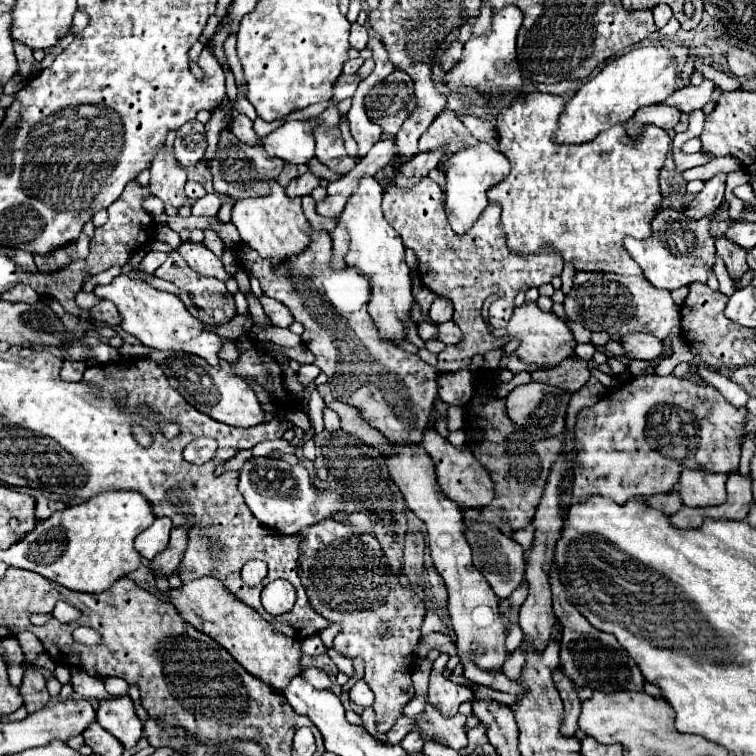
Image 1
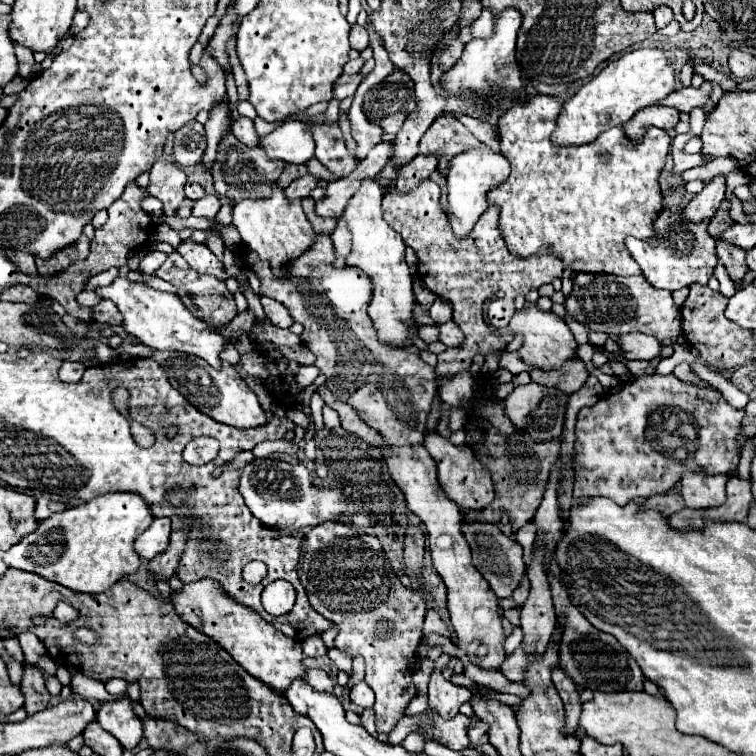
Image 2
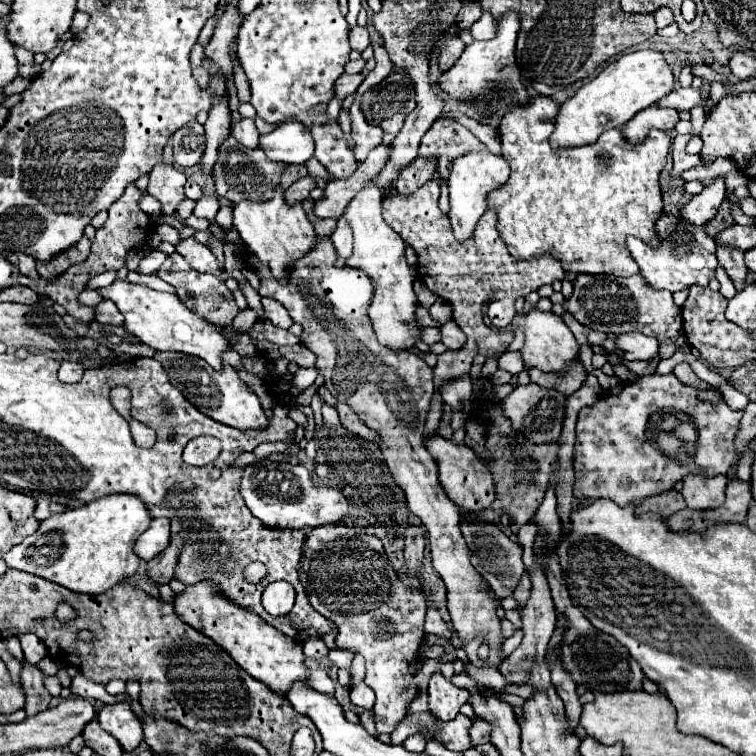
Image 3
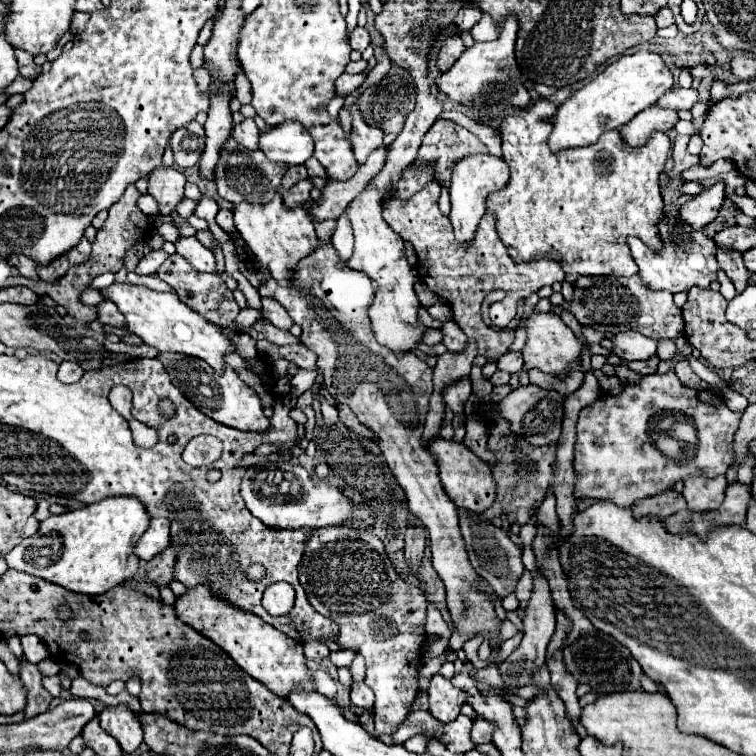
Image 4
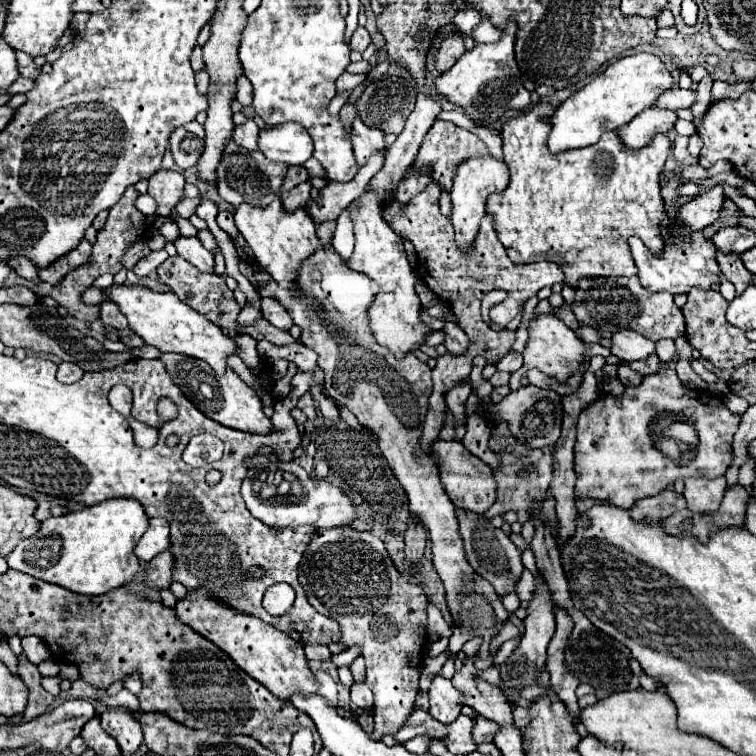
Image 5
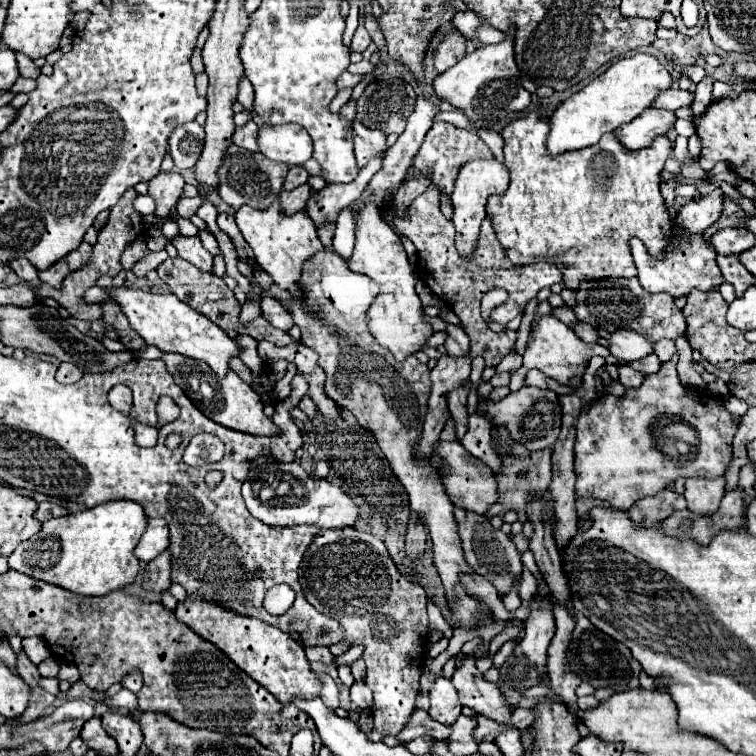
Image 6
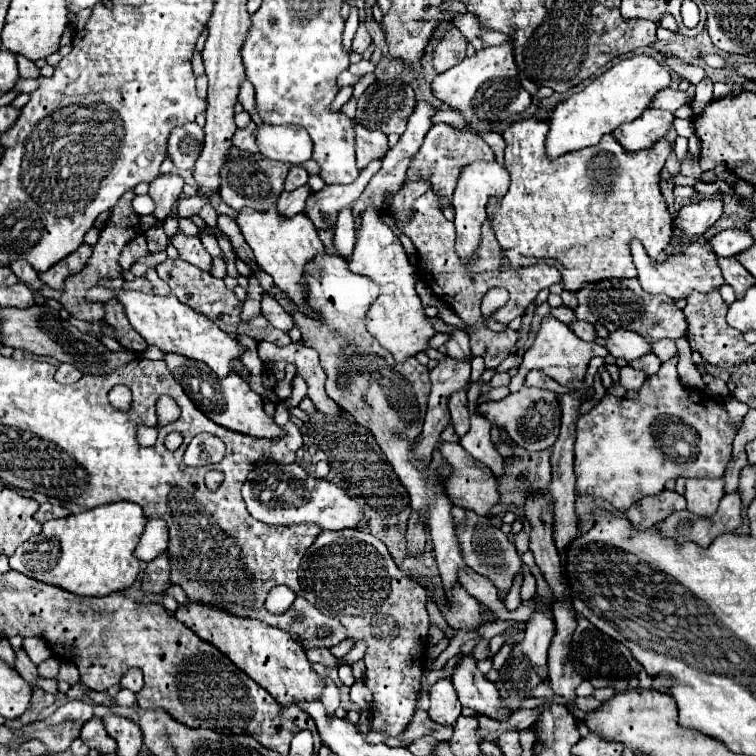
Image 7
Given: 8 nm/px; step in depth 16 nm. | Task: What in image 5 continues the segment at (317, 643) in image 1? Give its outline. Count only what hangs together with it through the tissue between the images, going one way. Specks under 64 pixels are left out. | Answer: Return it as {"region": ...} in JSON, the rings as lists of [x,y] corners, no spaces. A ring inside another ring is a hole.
{"region":[[[308,644],[308,646],[304,646],[304,650],[306,650],[306,658],[308,658],[308,660],[330,660],[330,658],[332,658],[328,646]]]}

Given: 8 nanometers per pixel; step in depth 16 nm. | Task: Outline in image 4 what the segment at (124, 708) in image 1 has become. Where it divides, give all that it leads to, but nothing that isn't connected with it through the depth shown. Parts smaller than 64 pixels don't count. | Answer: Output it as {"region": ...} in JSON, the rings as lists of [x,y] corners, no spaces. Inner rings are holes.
{"region":[[[128,706],[106,708],[98,718],[102,728],[118,740],[124,754],[132,754],[142,744],[142,726]]]}

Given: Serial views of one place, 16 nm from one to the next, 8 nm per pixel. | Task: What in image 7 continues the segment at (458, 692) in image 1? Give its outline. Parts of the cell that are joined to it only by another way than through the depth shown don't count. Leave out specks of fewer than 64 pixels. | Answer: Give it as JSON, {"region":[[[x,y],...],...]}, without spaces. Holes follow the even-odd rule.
{"region":[[[448,678],[438,680],[434,686],[430,686],[430,710],[428,710],[428,714],[436,724],[454,726],[460,712],[462,712],[462,706],[460,706],[456,690]]]}

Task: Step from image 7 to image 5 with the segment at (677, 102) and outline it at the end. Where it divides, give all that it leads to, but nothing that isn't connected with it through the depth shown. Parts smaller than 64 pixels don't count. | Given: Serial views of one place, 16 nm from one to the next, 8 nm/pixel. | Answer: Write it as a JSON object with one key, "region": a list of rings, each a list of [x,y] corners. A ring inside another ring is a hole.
{"region":[[[670,88],[668,92],[662,92],[656,100],[658,108],[668,108],[668,110],[678,110],[678,108],[690,108],[696,100],[696,92],[692,90],[682,90],[682,88]]]}

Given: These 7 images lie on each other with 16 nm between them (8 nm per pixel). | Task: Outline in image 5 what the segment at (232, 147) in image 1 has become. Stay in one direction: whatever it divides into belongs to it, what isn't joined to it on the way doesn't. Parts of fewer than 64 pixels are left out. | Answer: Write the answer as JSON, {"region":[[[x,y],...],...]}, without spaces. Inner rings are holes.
{"region":[[[230,142],[218,166],[218,194],[222,196],[224,202],[232,204],[234,208],[238,208],[240,204],[252,204],[258,208],[268,206],[280,194],[286,170],[288,170],[286,164],[272,162],[262,152],[250,152],[236,146],[236,142]]]}

